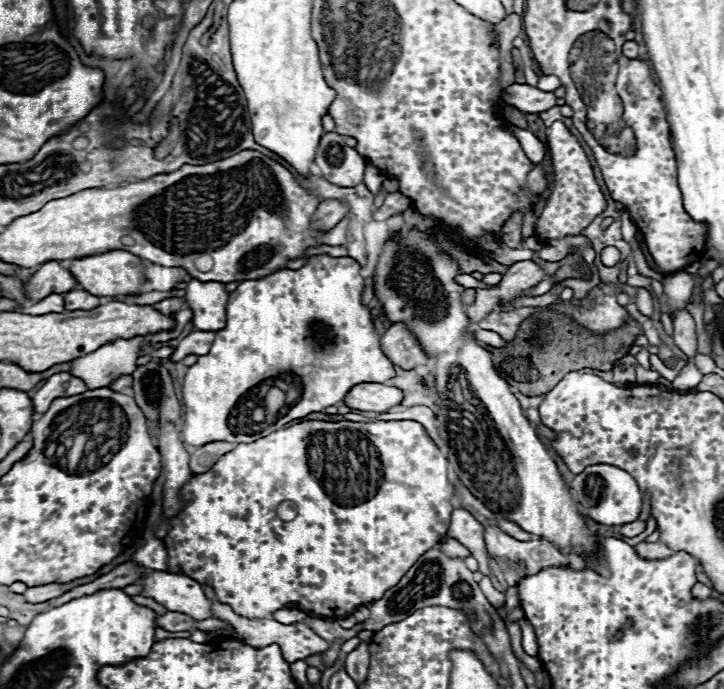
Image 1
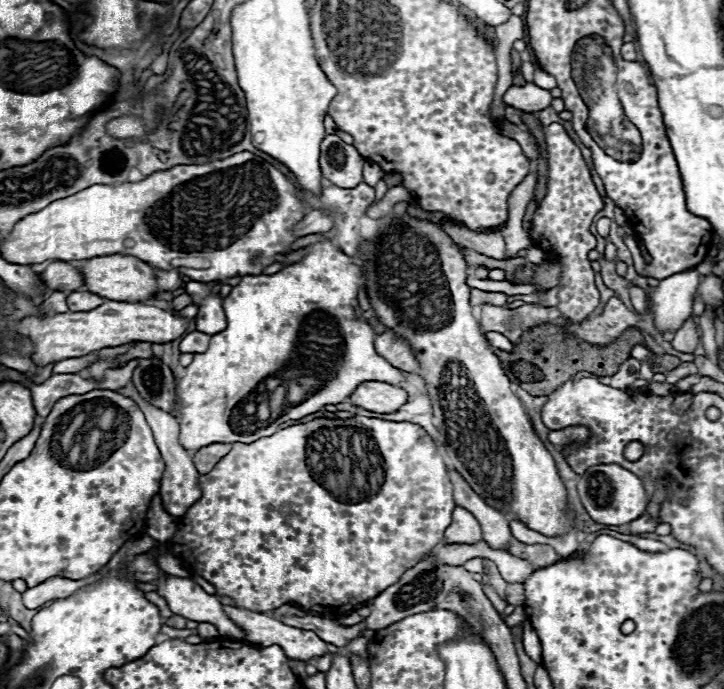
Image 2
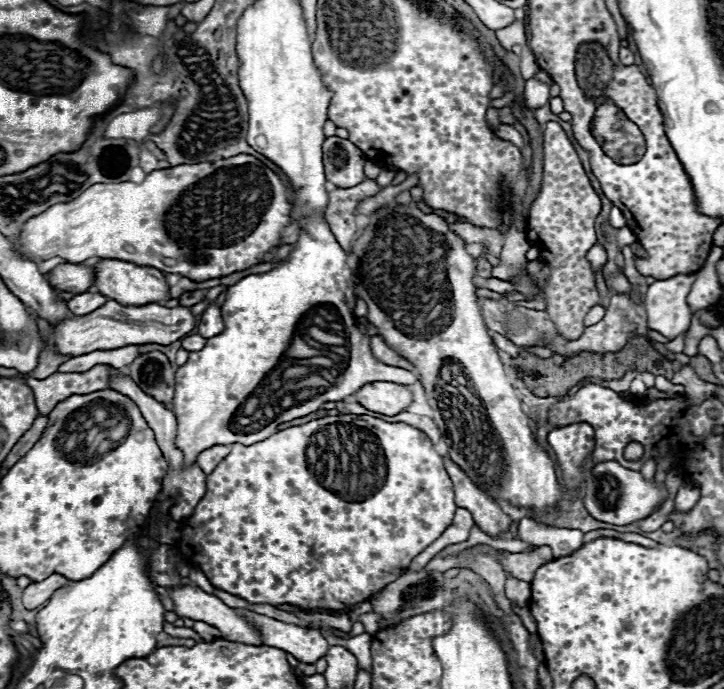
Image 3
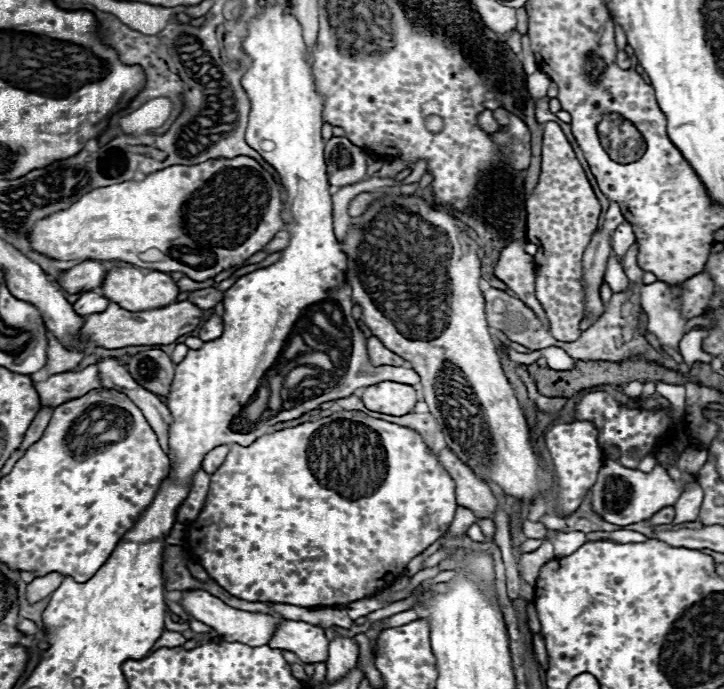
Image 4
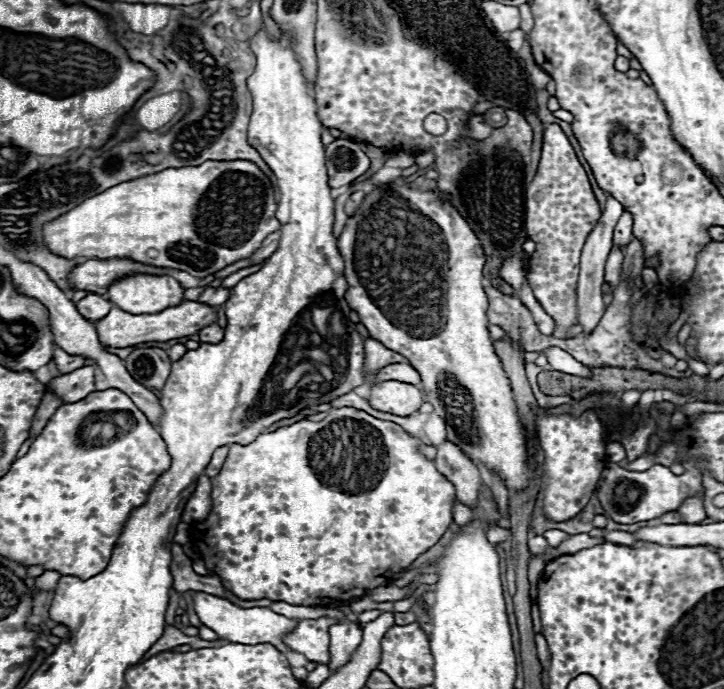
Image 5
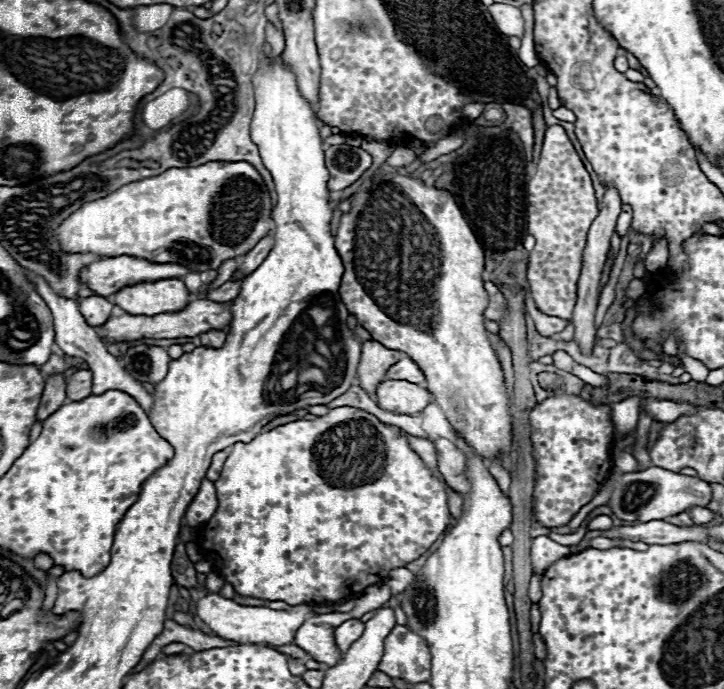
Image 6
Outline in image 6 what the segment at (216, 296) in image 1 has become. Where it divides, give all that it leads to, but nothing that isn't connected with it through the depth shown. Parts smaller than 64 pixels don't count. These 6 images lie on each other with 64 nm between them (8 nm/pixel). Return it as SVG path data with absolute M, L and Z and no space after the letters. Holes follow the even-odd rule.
M208 330L204 334L200 334L202 346L210 346L210 348L220 348L226 340L226 332L224 330Z

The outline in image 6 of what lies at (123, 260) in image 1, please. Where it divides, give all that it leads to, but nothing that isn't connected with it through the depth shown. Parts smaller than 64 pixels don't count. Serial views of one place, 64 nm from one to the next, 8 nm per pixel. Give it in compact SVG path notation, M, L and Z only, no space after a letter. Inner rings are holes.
M178 278L154 280L154 282L140 282L132 286L124 286L114 294L116 304L124 312L140 312L140 316L156 316L156 312L172 312L172 308L184 308L188 304L188 288Z

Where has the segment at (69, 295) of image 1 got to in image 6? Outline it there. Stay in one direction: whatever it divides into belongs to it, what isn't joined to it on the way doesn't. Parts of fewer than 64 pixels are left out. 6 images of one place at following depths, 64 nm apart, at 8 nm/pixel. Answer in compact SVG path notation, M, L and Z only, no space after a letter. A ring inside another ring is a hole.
M88 296L88 298L80 300L78 306L80 306L82 316L92 326L104 324L104 320L108 320L108 316L112 314L112 308L114 308L114 304L110 304L104 296Z

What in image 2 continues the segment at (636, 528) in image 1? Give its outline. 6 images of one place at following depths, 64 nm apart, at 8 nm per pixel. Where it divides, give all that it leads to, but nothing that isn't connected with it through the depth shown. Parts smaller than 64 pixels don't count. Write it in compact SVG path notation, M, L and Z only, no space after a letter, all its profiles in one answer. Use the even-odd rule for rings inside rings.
M640 516L638 520L630 522L630 534L642 534L642 532L654 532L654 528L658 526L658 520L652 520L650 516Z

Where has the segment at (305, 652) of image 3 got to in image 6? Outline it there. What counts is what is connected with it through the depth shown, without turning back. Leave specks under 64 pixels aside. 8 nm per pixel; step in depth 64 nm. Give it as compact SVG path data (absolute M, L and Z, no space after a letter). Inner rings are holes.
M358 606L356 610L349 613L332 612L332 614L318 614L310 616L296 632L294 644L302 648L306 654L310 654L316 662L324 666L332 666L340 660L340 654L336 652L336 642L334 642L334 628L340 626L348 618L359 619L366 613L364 606Z

